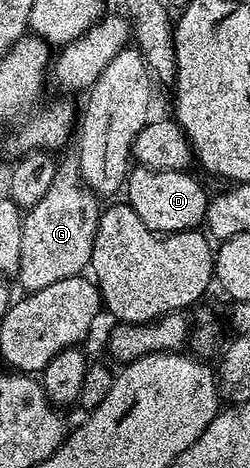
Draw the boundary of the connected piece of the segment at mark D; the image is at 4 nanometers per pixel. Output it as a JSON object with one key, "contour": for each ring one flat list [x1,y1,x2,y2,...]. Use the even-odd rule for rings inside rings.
{"contour":[[134,165,127,175,127,204,156,234,178,234,184,230,196,230,204,223,210,195,184,170,159,172,146,166]]}

